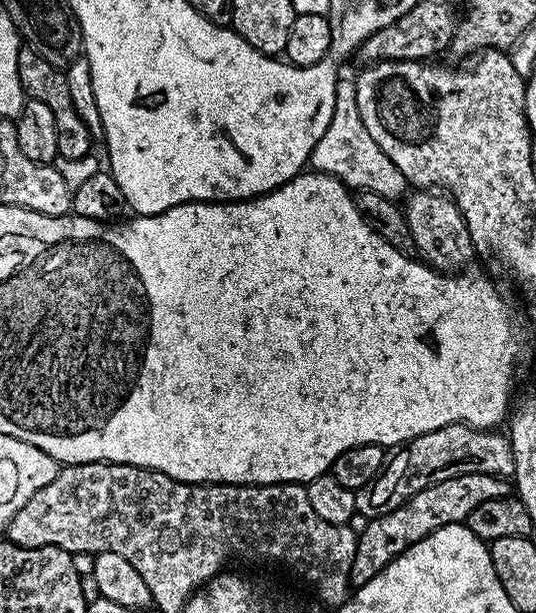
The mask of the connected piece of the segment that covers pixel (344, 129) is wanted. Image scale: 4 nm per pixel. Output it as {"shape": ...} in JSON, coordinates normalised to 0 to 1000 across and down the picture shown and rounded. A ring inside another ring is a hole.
{"shape":[[[636,129],[629,139],[618,204],[591,230],[580,248],[576,269],[586,281],[631,290],[659,312],[688,312],[735,328],[746,326],[757,316],[756,308],[761,310],[763,305],[763,297],[743,279],[739,268],[703,238],[683,212],[666,176],[662,135],[655,129]]]}

